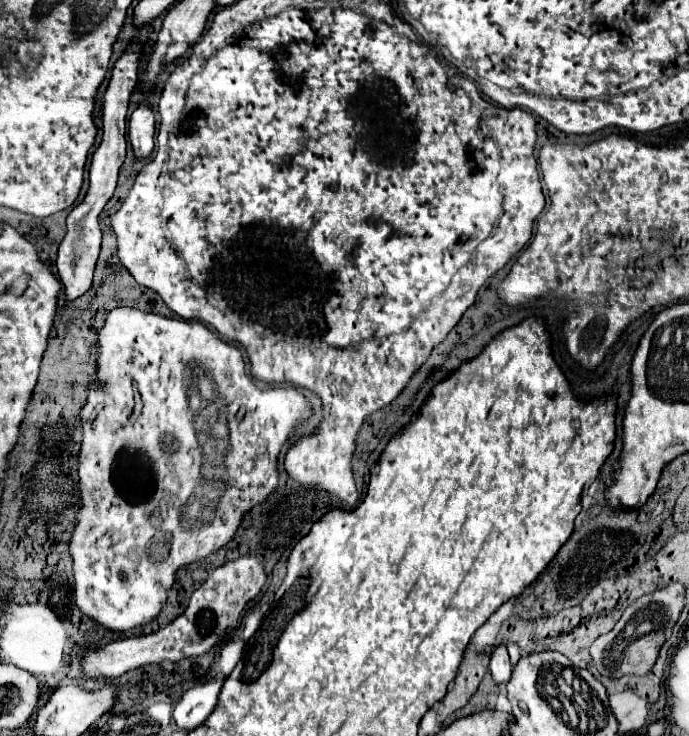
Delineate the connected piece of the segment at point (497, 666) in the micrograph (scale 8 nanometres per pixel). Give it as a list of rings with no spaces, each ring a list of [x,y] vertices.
[[[506,644],[494,646],[494,650],[490,654],[490,674],[496,680],[496,684],[504,684],[504,682],[510,680],[512,664],[510,664],[510,658],[508,658]]]

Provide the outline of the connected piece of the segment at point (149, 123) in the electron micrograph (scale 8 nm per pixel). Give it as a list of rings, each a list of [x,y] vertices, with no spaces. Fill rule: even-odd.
[[[140,102],[140,106],[132,112],[132,116],[128,120],[128,136],[130,136],[130,144],[132,144],[132,152],[134,152],[136,160],[152,154],[154,132],[156,132],[154,114],[148,104]]]

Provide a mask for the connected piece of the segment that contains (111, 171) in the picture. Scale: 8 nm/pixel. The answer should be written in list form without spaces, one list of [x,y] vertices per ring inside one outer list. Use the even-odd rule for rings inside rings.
[[[152,26],[142,28],[136,34],[132,46],[126,50],[126,54],[120,56],[120,60],[116,62],[116,66],[112,70],[112,78],[110,78],[108,90],[104,94],[104,116],[102,116],[104,118],[104,134],[102,134],[102,142],[96,148],[96,152],[92,156],[92,164],[90,164],[90,186],[88,186],[84,200],[80,200],[70,210],[70,214],[66,218],[68,232],[66,232],[64,240],[60,242],[56,268],[58,268],[58,280],[64,288],[64,298],[68,302],[76,300],[78,296],[82,296],[92,286],[92,274],[94,274],[94,266],[96,266],[96,260],[98,260],[98,252],[100,252],[100,240],[102,240],[98,216],[100,216],[102,208],[106,206],[106,202],[114,194],[118,170],[120,170],[120,166],[126,158],[126,138],[124,138],[126,136],[126,110],[128,110],[130,94],[132,94],[132,90],[138,82],[138,58],[140,58],[138,42],[144,42],[148,38],[150,30],[152,30]]]

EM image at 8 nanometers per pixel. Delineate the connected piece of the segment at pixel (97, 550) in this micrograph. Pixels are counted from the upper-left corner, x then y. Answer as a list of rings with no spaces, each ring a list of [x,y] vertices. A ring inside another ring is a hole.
[[[116,308],[106,316],[106,324],[102,326],[98,334],[98,380],[104,382],[104,392],[90,390],[86,406],[82,408],[82,448],[78,454],[78,474],[80,474],[80,496],[84,500],[82,510],[78,512],[76,530],[70,540],[70,552],[74,558],[74,598],[78,608],[92,618],[94,622],[108,626],[110,630],[130,630],[142,624],[148,624],[156,614],[160,612],[162,604],[166,602],[166,590],[174,582],[174,574],[180,566],[190,564],[198,558],[208,556],[210,552],[222,548],[236,528],[240,526],[242,512],[248,512],[252,506],[260,504],[278,484],[278,472],[276,472],[276,460],[282,444],[286,442],[292,428],[306,420],[310,414],[310,406],[304,400],[304,396],[286,386],[286,388],[274,388],[274,390],[260,390],[246,374],[242,354],[236,346],[222,342],[216,338],[204,324],[192,320],[170,320],[158,314],[140,312],[134,308],[120,308],[120,316],[116,318]],[[208,376],[212,382],[204,384],[204,390],[200,390],[198,380]],[[224,400],[224,408],[228,408],[228,414],[220,414],[220,402]]]

